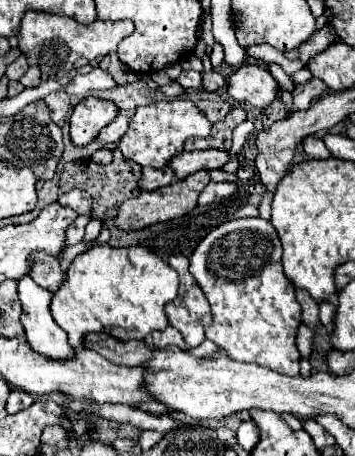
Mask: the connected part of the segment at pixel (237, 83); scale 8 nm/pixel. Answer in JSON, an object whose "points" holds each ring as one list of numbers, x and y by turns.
{"points":[[241,64,229,76,229,96,237,102,249,102,255,108,267,108,279,92,279,84,265,66]]}

